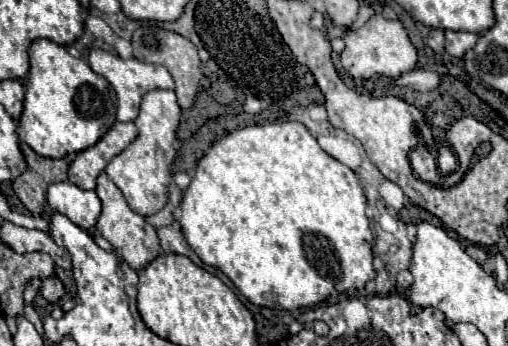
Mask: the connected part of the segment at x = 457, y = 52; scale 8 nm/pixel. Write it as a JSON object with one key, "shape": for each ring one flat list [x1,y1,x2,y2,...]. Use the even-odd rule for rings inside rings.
{"shape":[[446,32,446,52,450,56,462,58,470,48,474,48,478,42,478,34,472,32]]}

